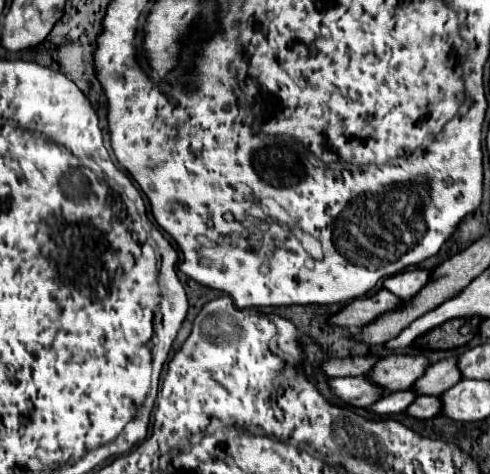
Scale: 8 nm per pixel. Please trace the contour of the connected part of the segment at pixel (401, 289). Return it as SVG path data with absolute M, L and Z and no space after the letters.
M414 269L386 279L384 287L394 295L398 295L400 299L408 301L414 295L418 295L430 283L430 279L432 279L432 269Z

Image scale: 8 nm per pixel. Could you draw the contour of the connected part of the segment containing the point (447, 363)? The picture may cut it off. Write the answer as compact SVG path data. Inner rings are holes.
M452 355L448 359L432 363L426 373L414 383L414 391L418 395L436 395L440 397L444 391L454 387L458 381L462 381L462 371L458 369L458 355Z

